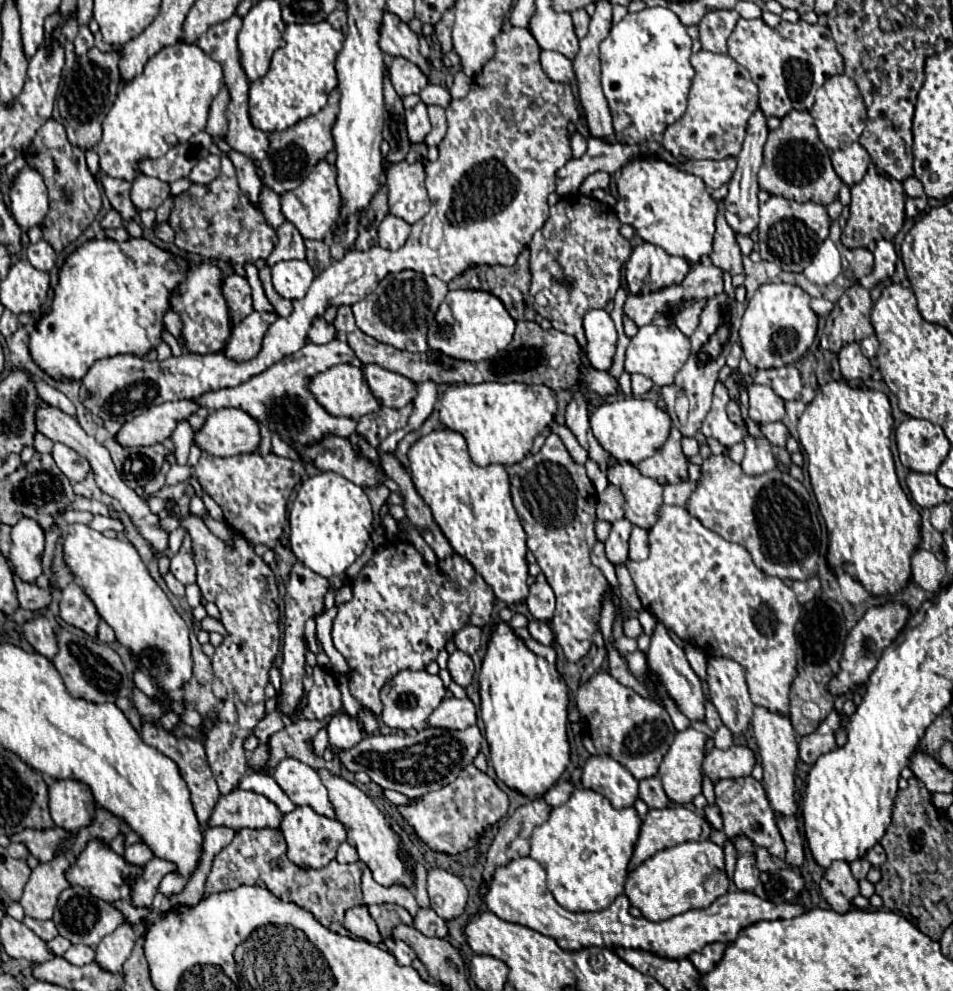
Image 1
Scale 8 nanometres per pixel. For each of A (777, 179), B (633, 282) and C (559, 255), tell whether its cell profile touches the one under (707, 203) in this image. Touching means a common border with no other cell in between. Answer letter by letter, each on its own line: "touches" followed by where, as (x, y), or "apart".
A: apart
B: touches (669, 253)
C: touches (617, 217)

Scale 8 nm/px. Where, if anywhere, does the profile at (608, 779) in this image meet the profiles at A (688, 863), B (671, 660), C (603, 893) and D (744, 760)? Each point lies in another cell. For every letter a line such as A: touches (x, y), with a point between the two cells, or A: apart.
A: apart
B: apart
C: touches (606, 797)
D: apart

